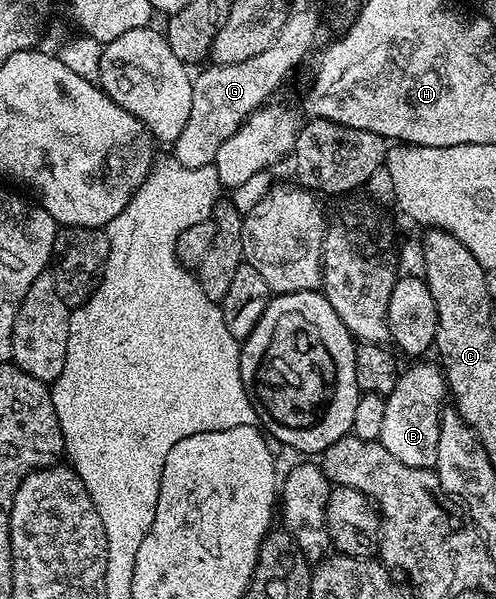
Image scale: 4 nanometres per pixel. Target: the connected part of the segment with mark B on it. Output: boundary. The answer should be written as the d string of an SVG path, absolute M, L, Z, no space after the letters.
M424 362L413 363L416 365L413 368L406 369L405 372L403 369L394 382L394 390L390 390L390 394L384 397L386 414L382 418L382 434L379 442L382 446L386 446L386 450L390 450L390 454L394 454L394 458L398 458L398 462L406 462L406 466L435 469L436 459L438 458L440 414L446 408L446 404L444 404L444 396L446 400L446 381L439 363L420 363Z

